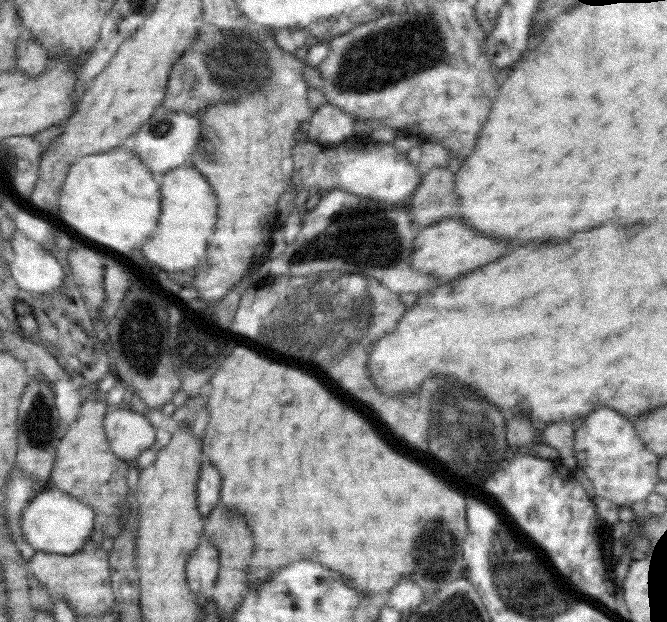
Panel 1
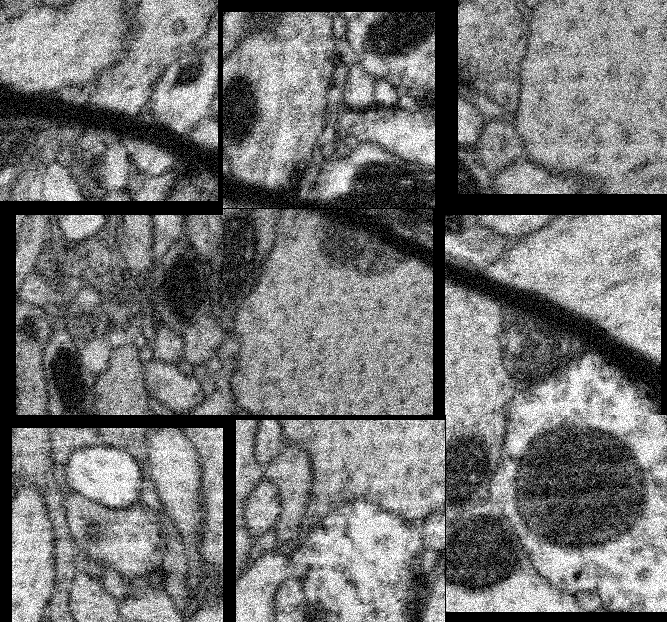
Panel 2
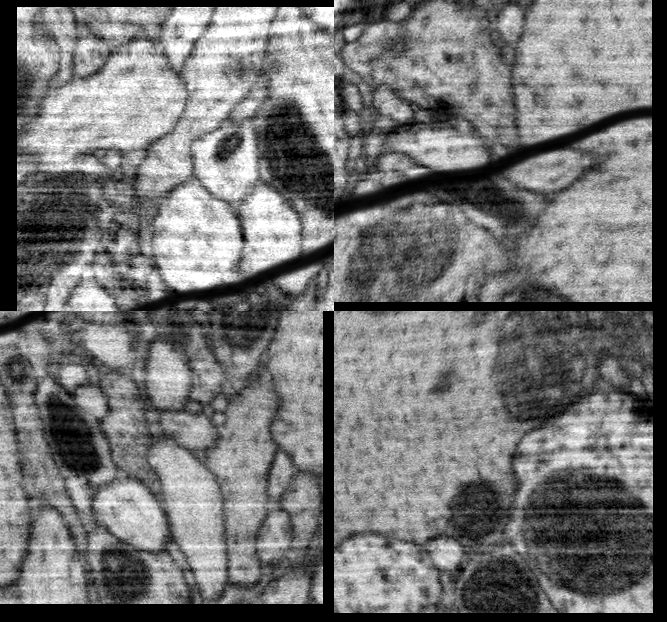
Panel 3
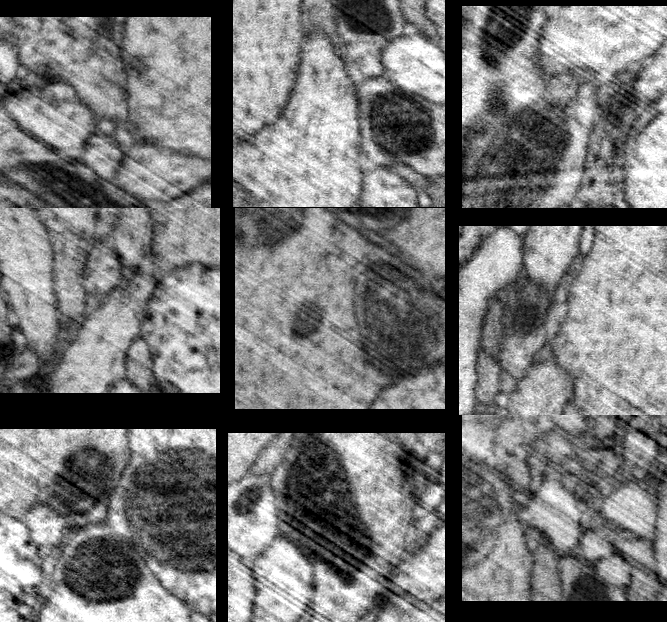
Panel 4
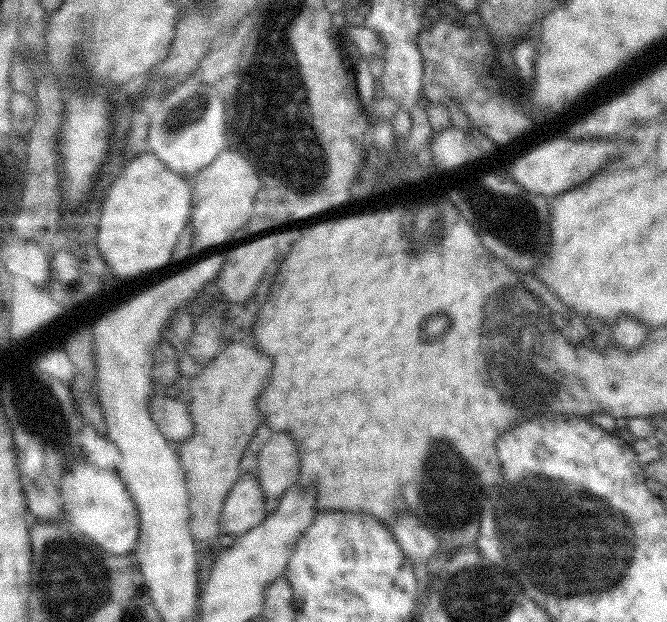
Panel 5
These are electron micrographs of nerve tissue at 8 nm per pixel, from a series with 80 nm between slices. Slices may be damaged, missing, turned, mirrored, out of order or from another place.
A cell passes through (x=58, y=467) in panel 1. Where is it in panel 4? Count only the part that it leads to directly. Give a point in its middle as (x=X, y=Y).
(x=641, y=594)

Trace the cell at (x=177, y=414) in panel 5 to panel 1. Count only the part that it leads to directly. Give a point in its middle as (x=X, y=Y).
(x=131, y=435)

